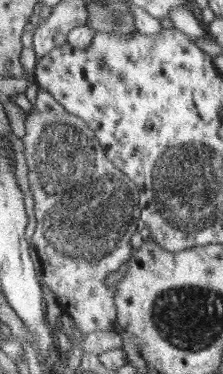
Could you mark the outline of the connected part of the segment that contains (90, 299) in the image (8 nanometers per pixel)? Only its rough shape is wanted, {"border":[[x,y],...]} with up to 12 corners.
{"border":[[40,89],[26,113],[33,244],[57,303],[116,330],[138,189]]}

